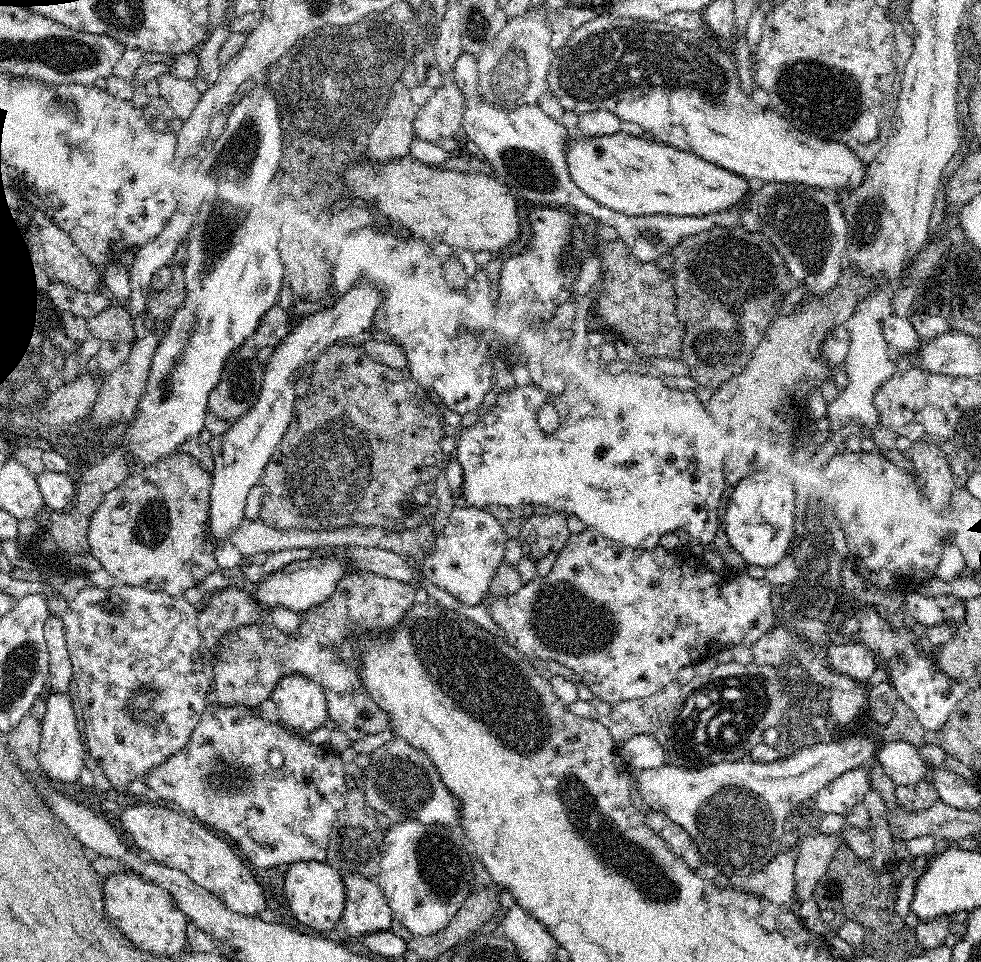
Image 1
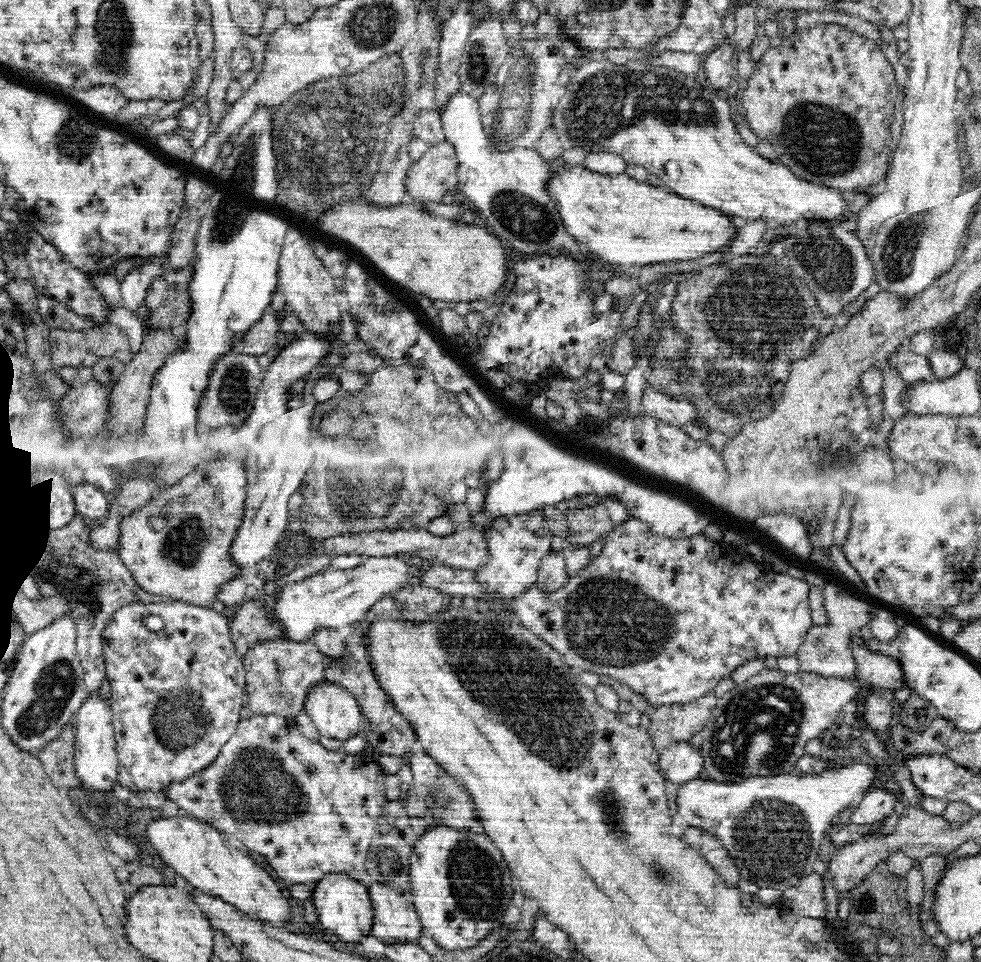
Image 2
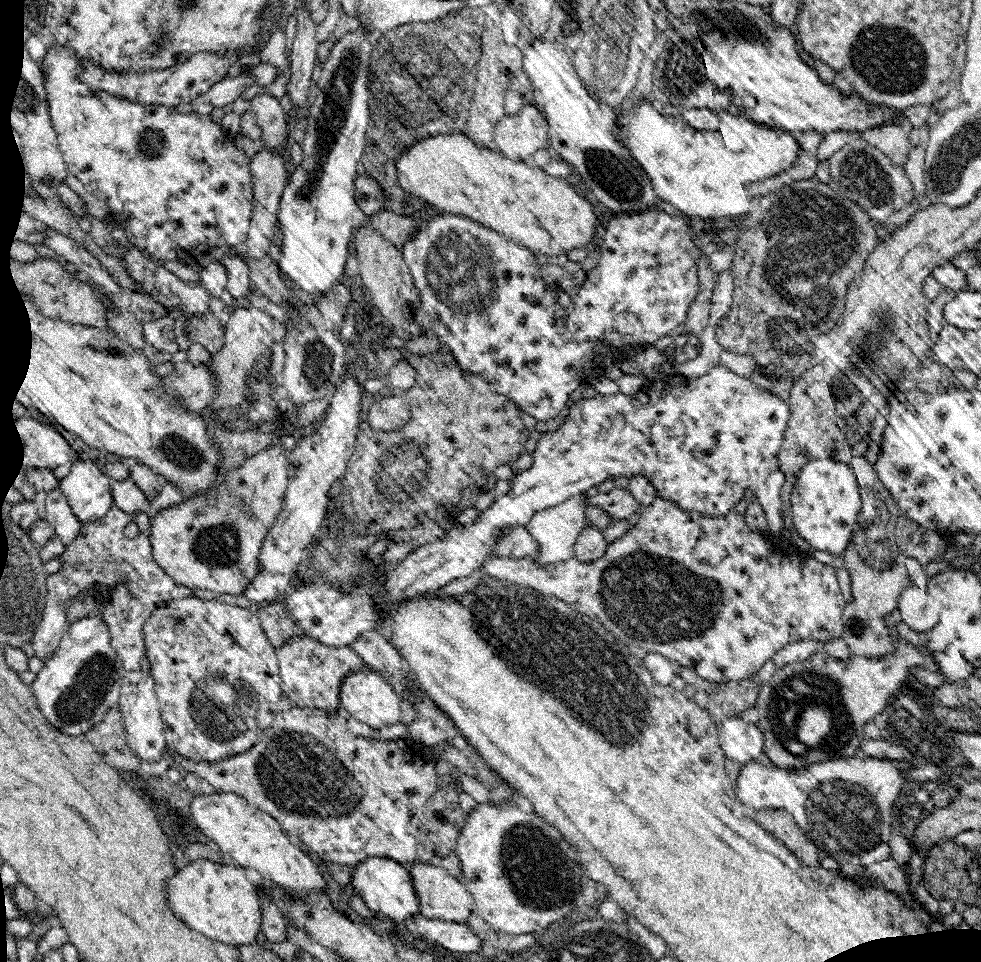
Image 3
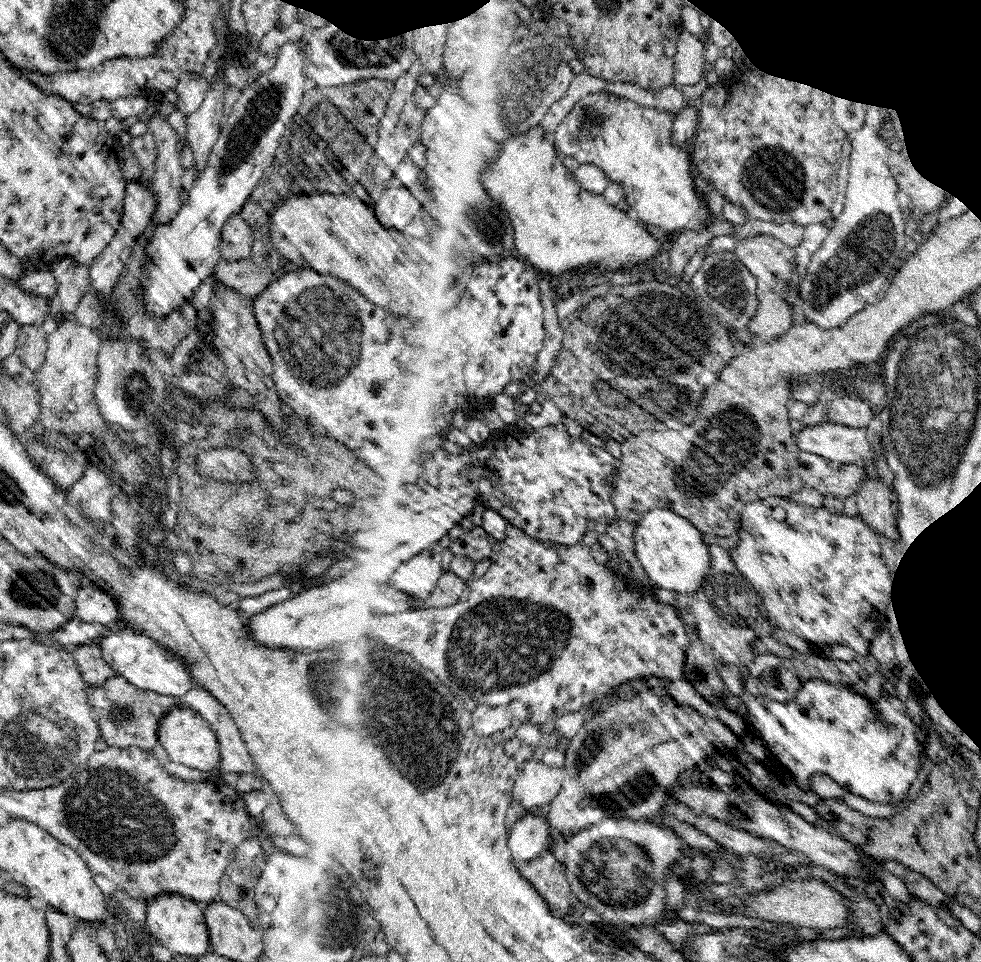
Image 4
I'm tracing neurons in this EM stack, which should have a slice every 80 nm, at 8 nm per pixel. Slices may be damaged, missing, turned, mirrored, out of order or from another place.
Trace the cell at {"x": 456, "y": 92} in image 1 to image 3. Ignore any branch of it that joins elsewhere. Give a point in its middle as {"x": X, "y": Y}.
{"x": 519, "y": 136}

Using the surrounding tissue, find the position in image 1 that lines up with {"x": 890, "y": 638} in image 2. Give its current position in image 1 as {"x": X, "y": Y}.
{"x": 851, "y": 632}

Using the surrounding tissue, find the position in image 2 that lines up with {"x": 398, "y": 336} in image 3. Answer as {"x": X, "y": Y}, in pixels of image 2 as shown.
{"x": 320, "y": 355}

